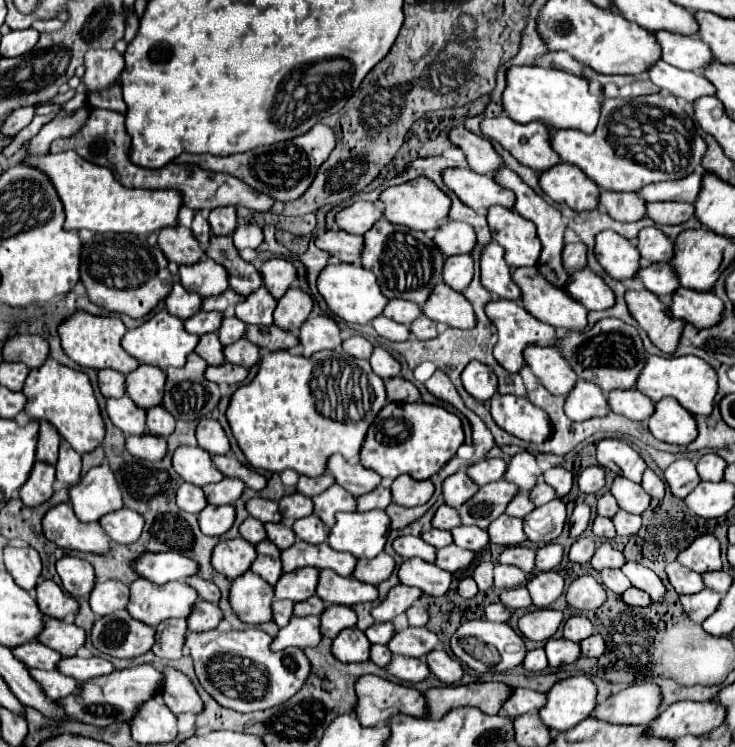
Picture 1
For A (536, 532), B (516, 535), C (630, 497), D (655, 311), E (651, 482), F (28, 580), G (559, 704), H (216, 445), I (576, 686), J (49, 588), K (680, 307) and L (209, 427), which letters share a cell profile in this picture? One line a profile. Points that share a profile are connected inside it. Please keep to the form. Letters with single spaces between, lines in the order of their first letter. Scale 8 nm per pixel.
A
B
C
D
E
F
G I
H L
J
K

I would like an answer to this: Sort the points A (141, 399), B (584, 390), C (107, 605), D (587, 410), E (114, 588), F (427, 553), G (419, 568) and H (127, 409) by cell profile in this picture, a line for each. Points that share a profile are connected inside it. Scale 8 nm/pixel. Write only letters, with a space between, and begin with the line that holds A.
A
B D
C E
F
G
H

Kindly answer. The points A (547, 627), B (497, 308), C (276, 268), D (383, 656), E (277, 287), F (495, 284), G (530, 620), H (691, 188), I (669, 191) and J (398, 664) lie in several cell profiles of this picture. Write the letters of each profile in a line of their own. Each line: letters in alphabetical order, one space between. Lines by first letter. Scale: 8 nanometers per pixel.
A G
B
C E
D
F
H I
J

